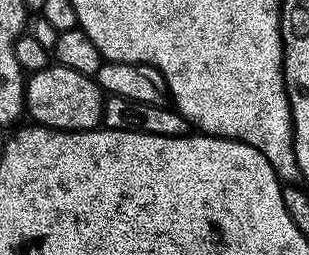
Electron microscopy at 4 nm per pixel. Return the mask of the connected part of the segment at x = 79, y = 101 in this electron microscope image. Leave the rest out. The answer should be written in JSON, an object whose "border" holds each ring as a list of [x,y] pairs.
{"border":[[[50,65],[41,71],[33,71],[27,76],[24,88],[24,105],[31,122],[41,127],[52,127],[55,131],[91,131],[101,126],[104,118],[105,92],[100,90],[95,78],[83,75],[74,69]]]}

